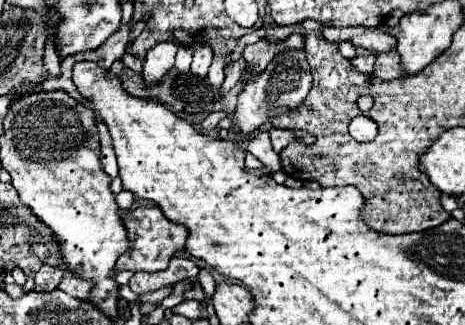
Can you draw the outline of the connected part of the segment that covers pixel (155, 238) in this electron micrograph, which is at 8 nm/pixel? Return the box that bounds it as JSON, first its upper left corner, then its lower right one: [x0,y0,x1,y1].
[117,206,187,272]

